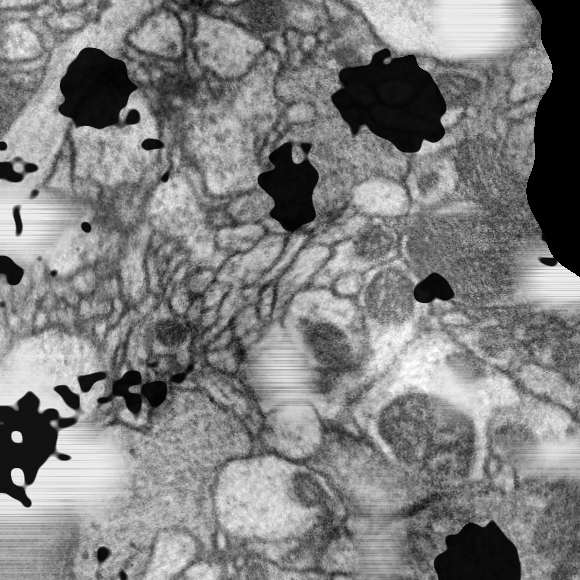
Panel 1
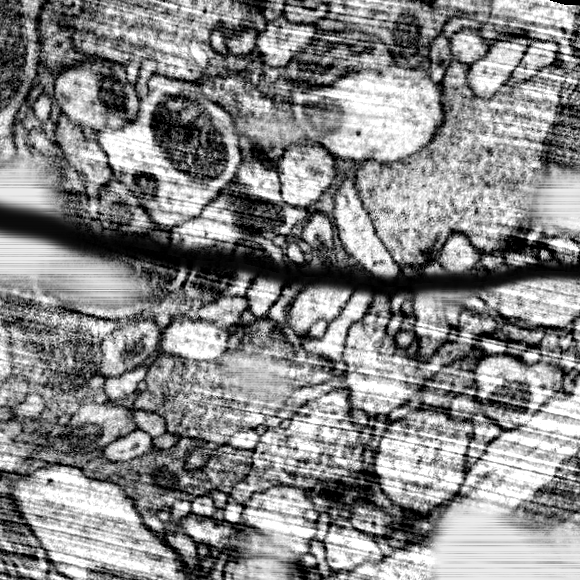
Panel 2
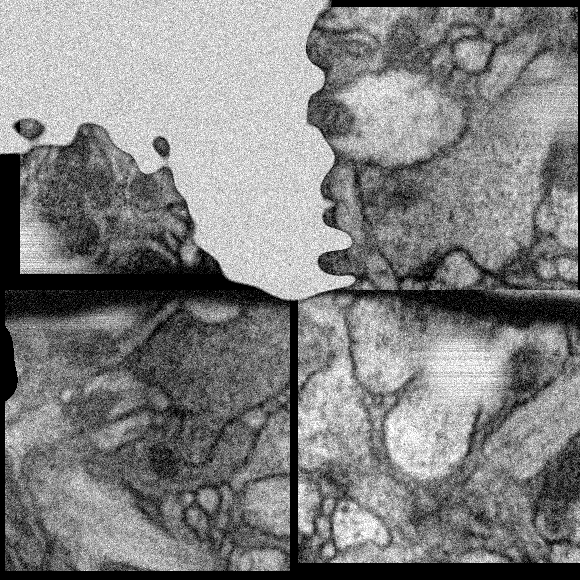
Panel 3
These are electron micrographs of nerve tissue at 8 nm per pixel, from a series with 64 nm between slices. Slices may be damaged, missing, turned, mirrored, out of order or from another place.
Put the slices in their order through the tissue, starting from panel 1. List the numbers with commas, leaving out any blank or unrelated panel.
1, 2, 3

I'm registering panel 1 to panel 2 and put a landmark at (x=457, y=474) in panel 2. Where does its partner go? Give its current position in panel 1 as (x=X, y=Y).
(x=76, y=138)

